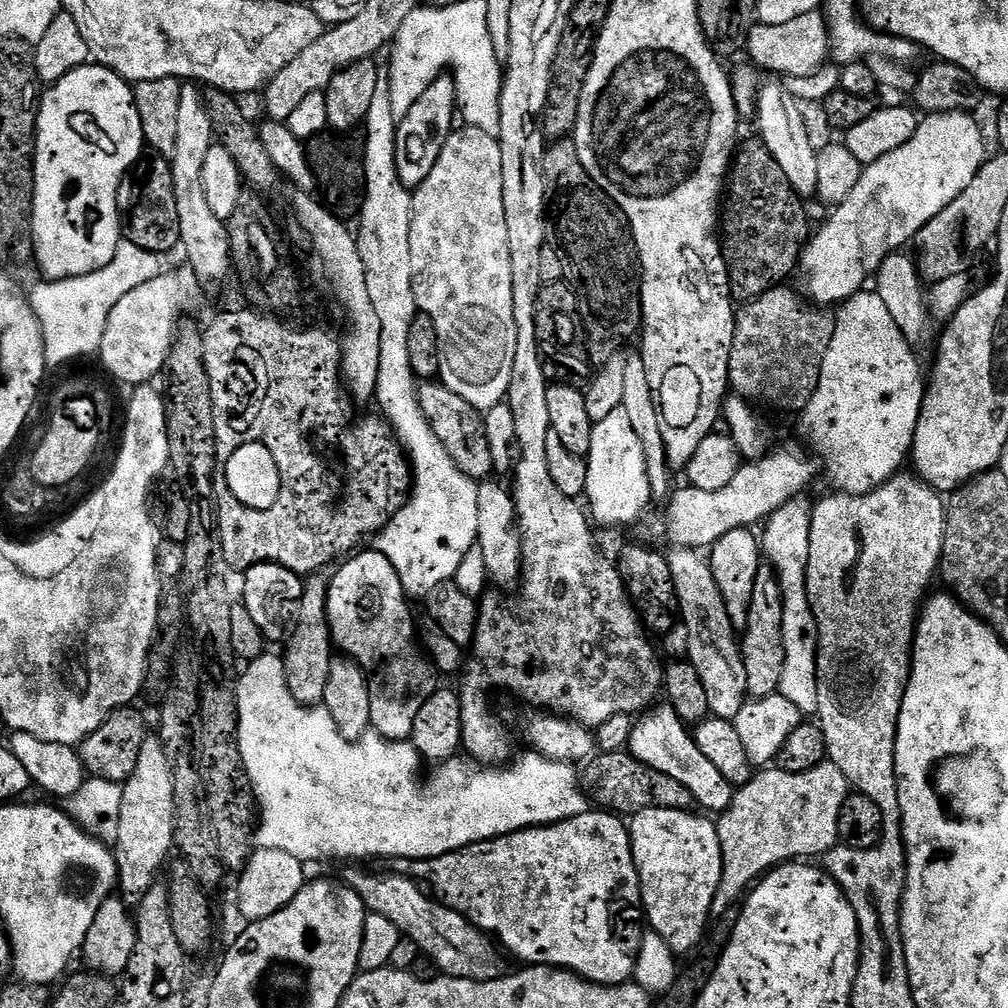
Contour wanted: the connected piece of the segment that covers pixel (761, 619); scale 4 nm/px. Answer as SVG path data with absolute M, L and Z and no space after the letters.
M761 566L758 570L758 578L754 582L754 598L750 598L750 618L742 630L740 652L744 655L748 696L758 700L779 693L784 665L782 590L771 567Z

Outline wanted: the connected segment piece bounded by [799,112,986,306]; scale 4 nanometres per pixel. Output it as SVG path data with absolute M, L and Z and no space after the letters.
M934 112L925 115L917 123L910 142L898 146L898 150L878 158L861 171L858 186L850 190L841 204L831 209L832 217L817 232L815 229L814 235L804 246L799 267L802 272L804 268L804 284L812 295L813 305L843 305L845 300L867 285L864 284L867 280L869 283L870 277L882 266L885 258L901 251L907 240L908 243L915 241L922 226L942 214L942 210L946 210L946 206L950 206L950 202L954 202L954 198L958 198L958 194L962 194L962 190L974 182L986 159L984 132L976 118L966 112Z

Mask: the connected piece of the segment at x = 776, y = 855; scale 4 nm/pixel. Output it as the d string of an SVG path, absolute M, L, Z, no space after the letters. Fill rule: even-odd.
M831 762L814 766L814 770L806 770L802 774L790 774L778 767L768 766L757 771L750 783L739 785L732 793L730 806L725 812L719 813L715 821L716 837L720 840L724 855L724 869L718 894L712 903L713 917L719 918L736 899L739 901L773 868L785 862L795 861L797 858L820 855L823 857L831 853L835 849L832 847L837 847L840 838L838 814L842 814L842 806L849 794L850 785L846 774L842 774L842 770L838 770L838 766Z

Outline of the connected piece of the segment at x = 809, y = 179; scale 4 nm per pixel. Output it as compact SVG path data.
M765 83L758 97L758 121L760 120L759 139L774 154L774 162L782 166L782 174L786 174L786 182L794 186L794 190L802 198L816 196L818 186L818 151L817 145L808 141L808 124L800 113L801 105L783 83Z

